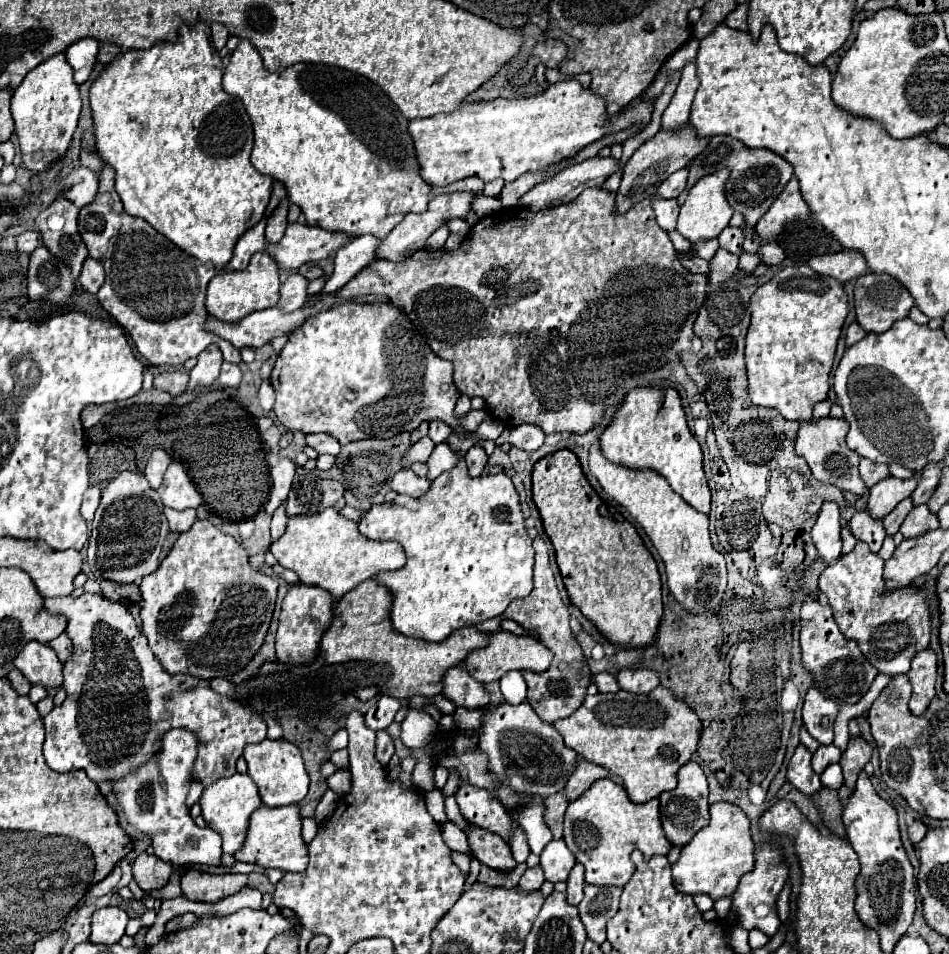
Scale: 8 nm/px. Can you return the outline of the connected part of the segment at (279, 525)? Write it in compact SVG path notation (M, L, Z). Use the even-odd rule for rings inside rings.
M280 504L278 506L278 510L274 512L274 516L272 516L272 524L270 524L270 534L272 534L272 538L276 538L284 528L286 528L286 506L284 504Z

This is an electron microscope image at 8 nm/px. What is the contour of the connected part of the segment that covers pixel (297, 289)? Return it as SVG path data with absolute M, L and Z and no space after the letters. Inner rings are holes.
M290 274L280 288L278 306L282 306L286 312L292 312L292 310L304 306L308 300L306 288L308 288L308 278L304 278L302 274Z

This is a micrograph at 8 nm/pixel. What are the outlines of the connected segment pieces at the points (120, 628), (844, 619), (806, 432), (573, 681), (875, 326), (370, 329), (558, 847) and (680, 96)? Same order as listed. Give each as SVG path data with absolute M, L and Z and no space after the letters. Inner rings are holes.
M82 594L82 596L78 596L78 598L74 598L74 596L64 596L64 598L44 600L44 610L50 612L50 614L54 614L54 616L64 616L64 618L66 618L66 630L64 630L64 632L70 636L70 640L72 640L72 644L74 644L74 654L72 654L68 662L65 662L63 665L64 684L62 684L62 686L64 686L64 690L66 690L66 700L64 700L58 708L54 708L54 710L44 718L44 726L46 726L44 758L46 758L46 764L48 764L52 770L56 770L56 772L68 772L68 770L84 768L84 770L88 772L90 780L94 780L94 782L102 782L102 780L114 782L114 778L122 778L122 776L128 774L132 768L140 766L140 764L146 762L152 754L158 752L160 734L164 734L164 732L170 730L170 728L188 728L188 730L192 730L192 732L200 738L200 742L204 744L204 756L194 762L192 776L194 776L196 780L200 780L202 784L210 784L210 782L216 782L216 780L222 778L222 776L232 776L232 774L236 772L236 760L242 756L242 750L244 750L246 744L250 744L250 742L262 742L262 740L266 738L266 722L264 722L262 716L258 716L258 714L254 714L254 712L250 712L250 710L238 706L238 702L230 700L228 696L220 696L220 694L212 692L210 688L208 688L208 692L198 692L196 688L198 688L200 682L202 682L202 680L198 680L198 678L190 678L190 676L182 676L182 674L180 674L180 676L164 674L164 670L158 666L158 660L154 658L152 650L148 648L148 642L146 642L144 634L138 632L136 622L134 622L134 618L130 616L126 604L122 604L122 602L110 602L110 600L106 600L104 596L100 596L100 594Z
M856 542L854 550L838 558L838 562L826 566L820 574L820 592L828 598L834 622L846 640L856 640L862 654L880 674L896 676L910 670L910 660L916 652L926 650L932 632L928 598L922 588L902 586L896 590L886 590L886 580L882 576L884 560L874 554L868 544Z
M820 418L816 422L800 422L800 430L796 434L796 454L802 456L810 470L812 476L824 484L834 484L840 490L848 490L856 496L862 496L866 486L858 474L858 460L860 456L854 454L846 444L844 444L844 436L846 436L846 420L838 420L838 418Z
M540 536L534 538L532 548L536 550L536 564L534 564L534 590L520 600L514 600L506 612L504 618L514 620L520 624L526 632L532 632L552 654L554 660L548 670L544 672L532 672L532 670L520 670L526 684L528 684L528 696L526 702L534 708L534 712L544 720L544 722L556 722L560 718L570 716L586 698L588 686L592 684L592 674L588 668L588 660L582 654L580 644L572 636L570 630L570 614L558 594L554 574L548 564L548 550L546 544Z
M870 272L858 278L854 284L856 320L866 332L886 332L894 320L908 316L908 310L912 308L912 304L914 304L914 298L910 296L910 292L896 278L890 278L888 274Z
M344 302L310 318L302 330L288 338L270 382L276 390L274 414L282 426L302 434L326 432L340 444L364 438L392 438L404 430L416 430L424 420L442 420L452 428L462 426L474 432L488 416L486 410L470 410L464 418L454 416L454 404L460 394L452 382L452 364L438 358L406 316L390 304Z
M552 840L540 854L540 866L548 882L566 882L568 872L576 864L576 856L568 850L564 840Z
M690 62L682 70L682 78L678 82L676 94L672 96L670 106L662 114L662 130L680 132L688 124L690 106L692 106L696 88L698 88L698 76L696 76L696 70L694 70L694 62Z

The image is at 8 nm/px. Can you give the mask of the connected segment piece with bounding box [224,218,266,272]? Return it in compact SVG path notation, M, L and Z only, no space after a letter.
M262 218L254 228L250 228L236 244L234 250L234 258L230 260L230 266L226 266L224 270L242 270L248 266L250 258L254 252L264 250L264 226L266 226L266 218Z

